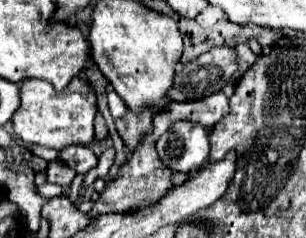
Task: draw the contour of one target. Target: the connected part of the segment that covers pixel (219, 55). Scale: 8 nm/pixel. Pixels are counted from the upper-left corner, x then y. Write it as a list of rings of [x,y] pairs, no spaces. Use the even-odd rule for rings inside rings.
[[[234,46],[212,48],[176,72],[176,84],[170,90],[172,100],[190,102],[220,92],[236,70],[238,54]]]

